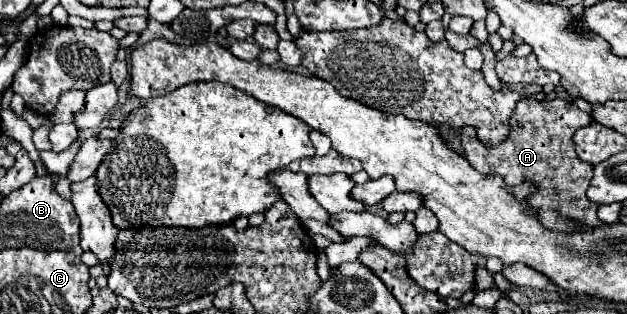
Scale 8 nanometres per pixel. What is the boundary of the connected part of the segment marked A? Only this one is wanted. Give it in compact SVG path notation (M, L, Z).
M524 98L516 104L512 120L510 120L510 134L506 142L496 148L486 148L476 138L476 130L472 126L464 126L460 130L460 140L464 148L464 156L472 168L482 174L500 174L504 176L508 186L516 186L522 180L530 180L538 184L538 188L550 194L556 200L556 210L562 218L582 220L588 228L596 228L602 222L596 216L598 204L590 202L586 196L586 188L592 180L592 166L584 164L574 150L572 136L578 128L588 126L592 116L582 112L574 102L554 98L554 100L536 100Z

